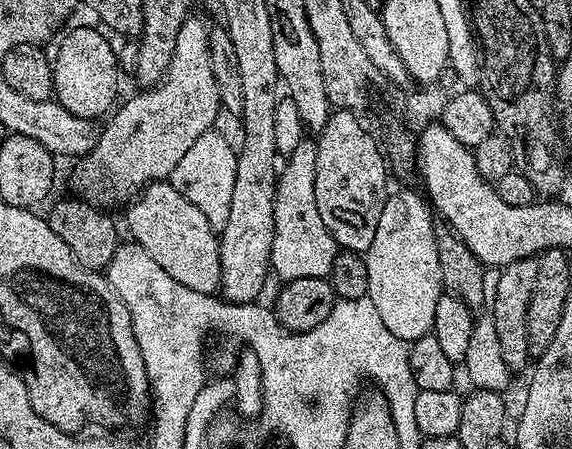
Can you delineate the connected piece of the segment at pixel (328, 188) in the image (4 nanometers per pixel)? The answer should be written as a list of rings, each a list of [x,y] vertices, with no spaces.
[[[331,106],[319,120],[319,129],[315,132],[313,147],[315,153],[311,165],[316,176],[317,209],[321,212],[325,226],[335,238],[356,246],[365,246],[369,238],[373,238],[373,230],[381,218],[381,210],[389,199],[389,185],[386,166],[382,154],[375,145],[372,133],[367,131],[367,125],[361,119],[360,113],[355,113],[348,106]]]

